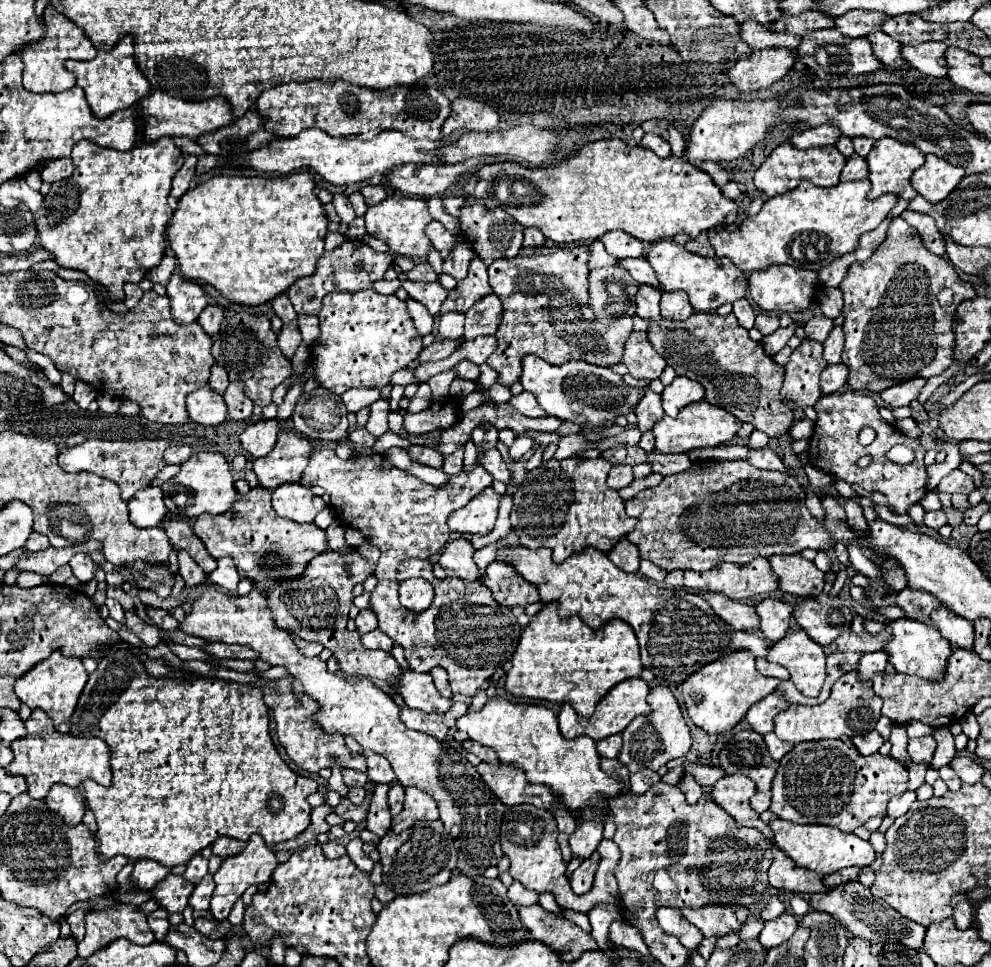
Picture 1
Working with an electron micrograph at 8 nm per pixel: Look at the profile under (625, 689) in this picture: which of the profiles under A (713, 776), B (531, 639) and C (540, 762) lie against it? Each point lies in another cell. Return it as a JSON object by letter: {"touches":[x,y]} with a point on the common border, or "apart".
{"A":"apart","B":{"touches":[599,700]},"C":{"touches":[572,738]}}

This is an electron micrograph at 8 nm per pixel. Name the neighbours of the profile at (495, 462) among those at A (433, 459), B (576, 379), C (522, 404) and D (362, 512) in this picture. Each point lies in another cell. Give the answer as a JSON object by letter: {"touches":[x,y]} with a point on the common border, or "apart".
{"A":"apart","B":"apart","C":"apart","D":{"touches":[487,470]}}

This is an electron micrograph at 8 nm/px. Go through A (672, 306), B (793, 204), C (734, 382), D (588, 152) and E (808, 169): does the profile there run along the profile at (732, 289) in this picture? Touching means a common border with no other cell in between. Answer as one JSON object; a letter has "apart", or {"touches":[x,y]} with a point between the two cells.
{"A":{"touches":[684,294]},"B":{"touches":[734,262]},"C":{"touches":[705,311]},"D":{"touches":[659,240]},"E":"apart"}

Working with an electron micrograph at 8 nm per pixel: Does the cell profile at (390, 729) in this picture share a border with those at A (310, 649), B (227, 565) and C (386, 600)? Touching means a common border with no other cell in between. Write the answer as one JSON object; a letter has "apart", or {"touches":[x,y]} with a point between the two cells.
{"A":{"touches":[301,650]},"B":{"touches":[222,589]},"C":"apart"}

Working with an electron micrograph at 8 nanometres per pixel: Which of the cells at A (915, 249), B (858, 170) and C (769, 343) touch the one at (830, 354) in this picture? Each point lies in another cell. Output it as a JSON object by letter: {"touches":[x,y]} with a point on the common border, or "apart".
{"A":{"touches":[844,343]},"B":"apart","C":"apart"}

